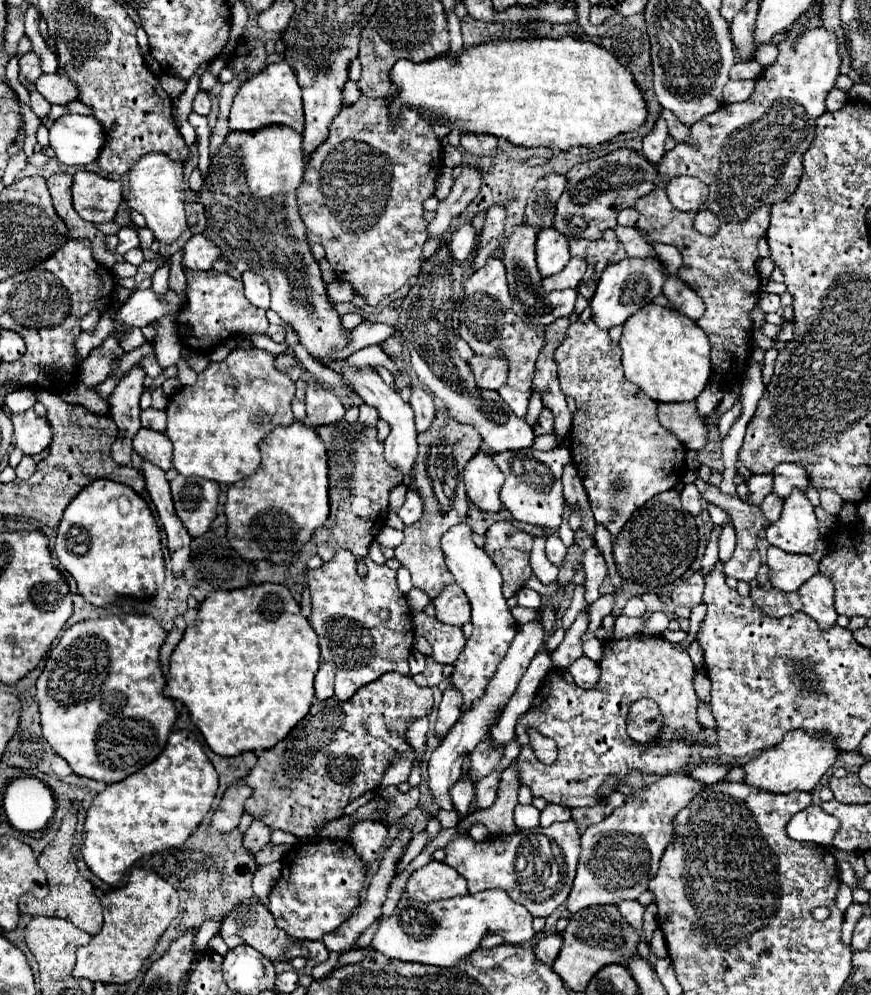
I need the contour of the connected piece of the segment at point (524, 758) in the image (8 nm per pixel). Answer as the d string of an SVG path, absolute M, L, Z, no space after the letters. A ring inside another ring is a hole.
M633 634L619 642L605 642L605 656L599 668L601 680L593 690L583 690L569 682L559 682L559 672L549 672L531 708L519 716L515 724L517 742L521 746L521 752L515 758L519 782L529 786L533 796L541 796L549 804L561 804L567 808L599 804L601 800L597 798L597 788L613 774L625 778L631 770L657 776L675 772L689 764L689 748L701 732L697 722L699 700L693 690L695 666L687 652L675 650L673 644L667 642L661 634L645 636L645 640L639 634ZM641 698L655 700L661 708L661 714L665 716L661 742L655 746L637 744L625 730L627 710ZM527 726L533 726L543 736L557 742L559 756L551 766L545 766L535 758L529 746Z

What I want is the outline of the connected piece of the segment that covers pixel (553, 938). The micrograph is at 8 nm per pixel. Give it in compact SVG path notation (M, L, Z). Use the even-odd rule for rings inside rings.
M549 934L549 936L545 936L545 938L541 938L537 942L537 946L535 946L533 952L535 952L537 960L541 960L543 964L549 964L551 966L555 962L555 958L559 956L561 946L563 946L561 934Z

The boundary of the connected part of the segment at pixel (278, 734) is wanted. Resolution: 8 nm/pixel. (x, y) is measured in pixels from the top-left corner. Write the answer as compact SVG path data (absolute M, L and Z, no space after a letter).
M257 584L257 586L247 586L247 588L231 590L231 592L217 590L217 592L209 594L205 598L205 602L199 606L197 620L191 626L187 626L183 640L175 648L175 652L171 656L171 670L169 670L169 676L167 676L163 696L171 698L171 700L179 700L187 706L193 724L199 728L207 746L215 754L219 754L219 756L239 756L243 752L263 752L263 750L273 748L277 742L281 742L307 716L311 704L315 702L313 678L315 678L315 672L317 672L319 664L321 664L321 658L319 644L317 644L317 634L313 632L311 624L301 616L299 604L293 600L287 586L283 586L283 584Z

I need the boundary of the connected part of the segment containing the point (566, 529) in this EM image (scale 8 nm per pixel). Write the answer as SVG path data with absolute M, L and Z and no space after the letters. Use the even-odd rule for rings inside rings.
M565 501L563 522L558 530L558 533L562 542L567 548L569 548L574 542L574 531L569 527L569 524L568 524L568 518L571 513L572 513L572 510L569 504L567 504L567 502Z

